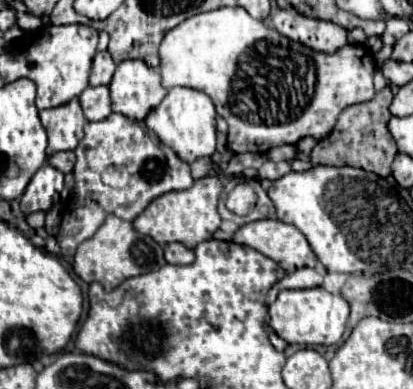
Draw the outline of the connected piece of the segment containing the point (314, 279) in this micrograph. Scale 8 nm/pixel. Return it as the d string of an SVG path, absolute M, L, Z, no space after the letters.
M300 268L292 274L286 274L272 286L272 290L268 292L268 302L272 302L282 288L316 288L316 286L322 286L322 276L312 268Z

